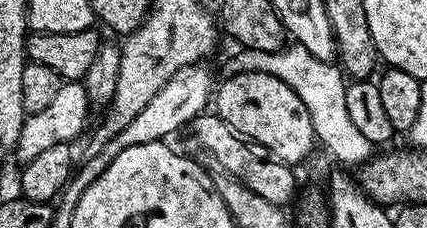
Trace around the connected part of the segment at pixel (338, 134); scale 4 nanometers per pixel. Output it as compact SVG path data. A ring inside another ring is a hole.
M298 43L288 44L277 52L258 51L252 48L234 51L235 53L229 56L219 69L222 80L232 78L233 75L249 73L269 74L281 79L286 86L296 92L301 103L305 104L310 118L313 119L315 137L321 147L323 145L329 154L349 165L361 165L371 159L375 147L350 122L345 100L348 84L343 71L334 62L317 59Z

